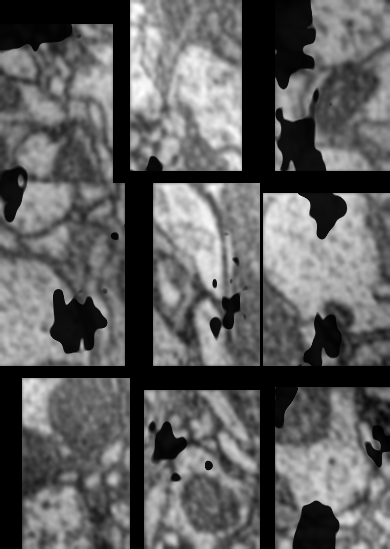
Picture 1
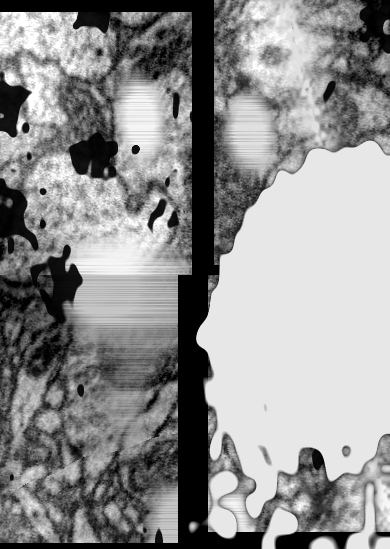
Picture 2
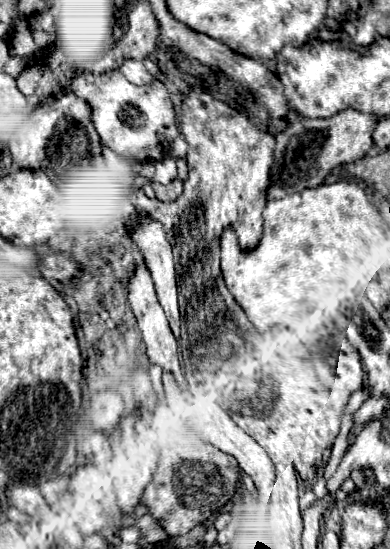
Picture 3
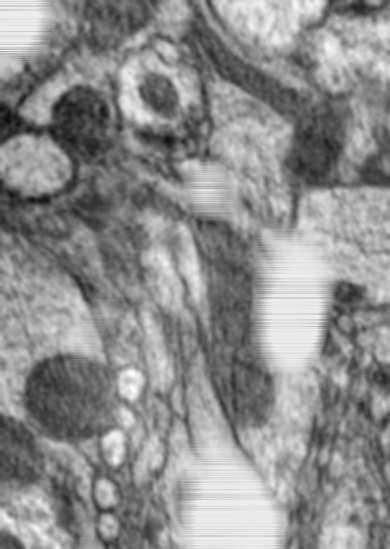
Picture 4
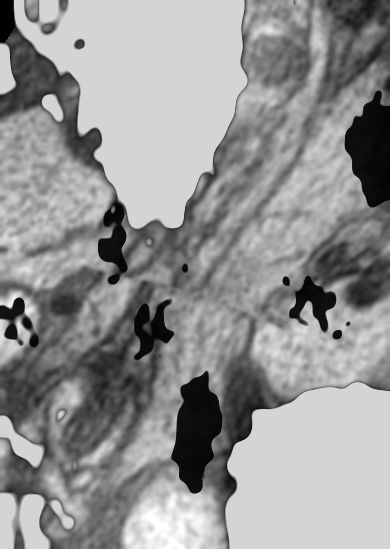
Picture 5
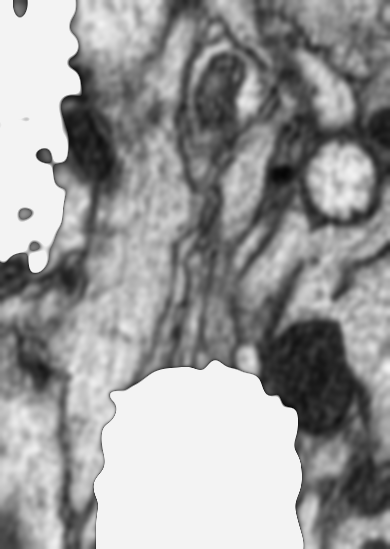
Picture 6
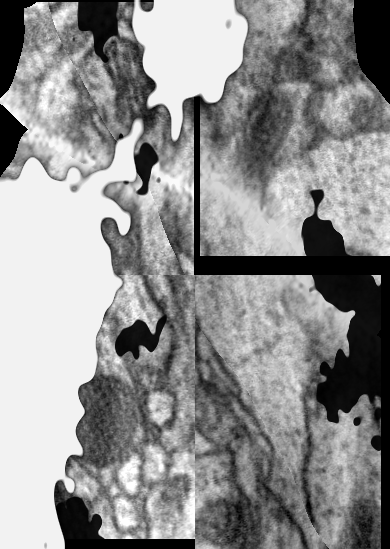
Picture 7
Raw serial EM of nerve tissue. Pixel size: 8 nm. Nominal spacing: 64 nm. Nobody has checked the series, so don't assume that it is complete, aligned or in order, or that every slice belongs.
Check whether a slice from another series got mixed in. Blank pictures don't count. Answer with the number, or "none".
none

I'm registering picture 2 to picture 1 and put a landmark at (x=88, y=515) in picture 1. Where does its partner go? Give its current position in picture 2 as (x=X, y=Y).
(x=332, y=487)

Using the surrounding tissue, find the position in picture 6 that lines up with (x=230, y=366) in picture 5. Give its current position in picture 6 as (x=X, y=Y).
(x=109, y=166)

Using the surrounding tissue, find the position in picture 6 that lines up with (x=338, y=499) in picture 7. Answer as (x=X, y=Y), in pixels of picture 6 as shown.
(x=32, y=491)

